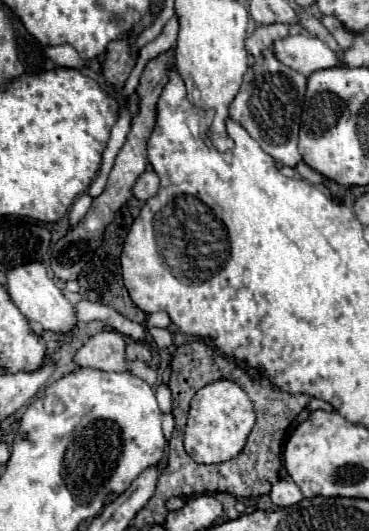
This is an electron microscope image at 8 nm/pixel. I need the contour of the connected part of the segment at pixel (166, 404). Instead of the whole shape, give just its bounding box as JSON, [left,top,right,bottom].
[156,383,172,413]

